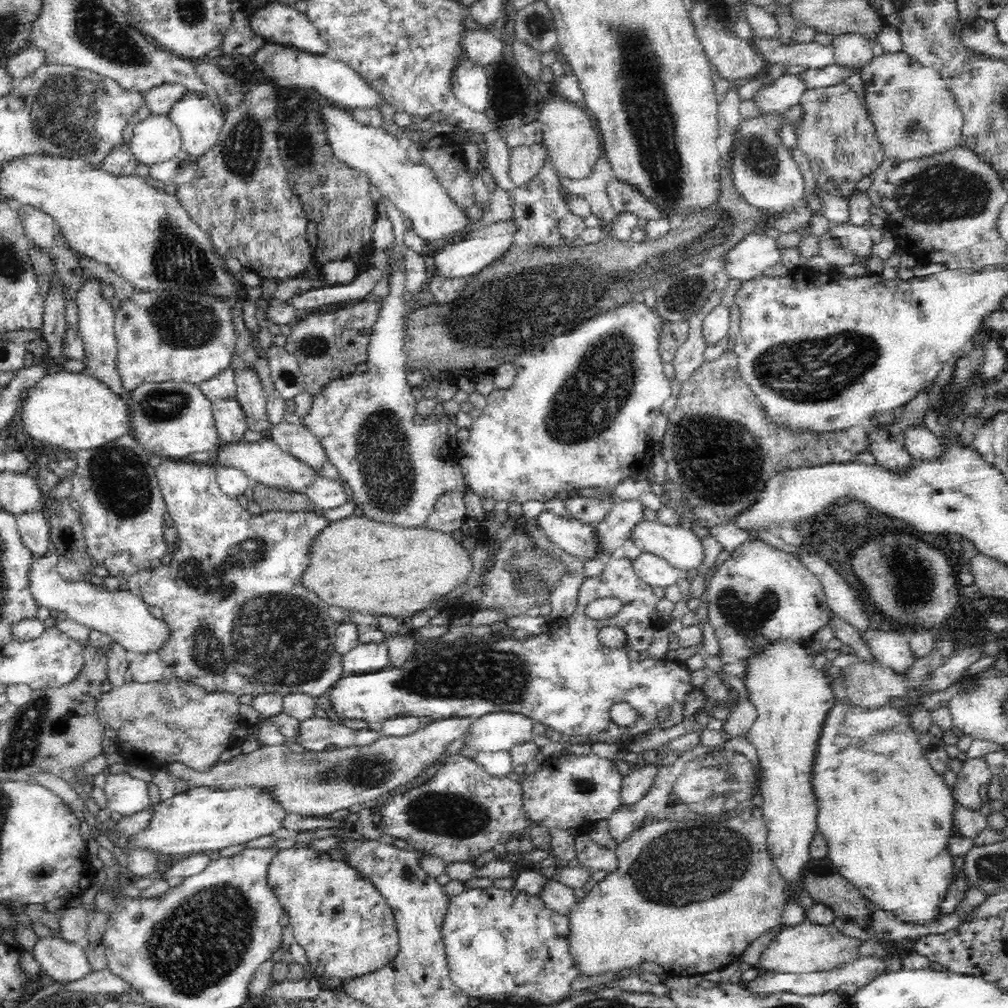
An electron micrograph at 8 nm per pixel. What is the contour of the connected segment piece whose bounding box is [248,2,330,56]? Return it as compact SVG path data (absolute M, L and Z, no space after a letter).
M272 2L256 10L248 18L250 25L258 36L262 36L268 42L278 43L286 47L298 48L300 51L314 54L316 56L330 55L330 48L326 40L322 39L321 32L316 25L305 15L295 9L292 5Z

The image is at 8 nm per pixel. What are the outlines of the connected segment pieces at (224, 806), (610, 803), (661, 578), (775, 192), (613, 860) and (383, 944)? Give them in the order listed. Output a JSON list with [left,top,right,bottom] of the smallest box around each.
[[125,787,289,854],[522,752,624,829],[633,553,680,588],[732,115,806,215],[575,834,617,872],[268,847,399,982]]

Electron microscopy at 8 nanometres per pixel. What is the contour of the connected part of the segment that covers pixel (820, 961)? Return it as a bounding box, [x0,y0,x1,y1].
[758,920,862,974]

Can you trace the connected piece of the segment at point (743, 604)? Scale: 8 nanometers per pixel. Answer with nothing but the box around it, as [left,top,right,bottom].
[706,538,830,661]

